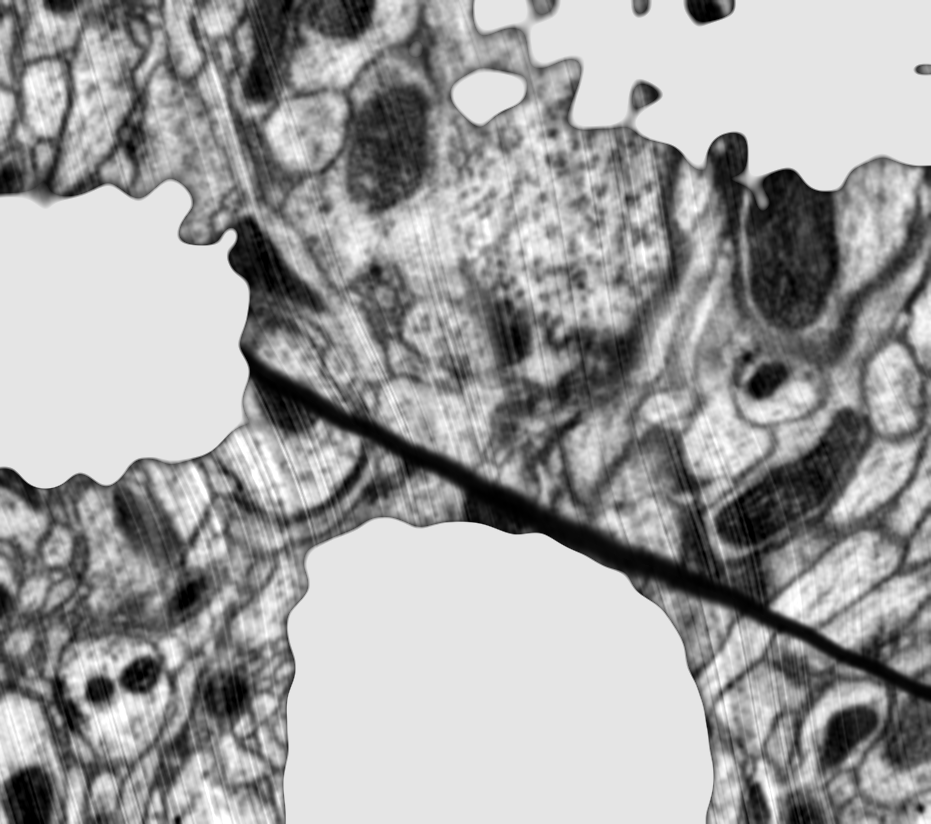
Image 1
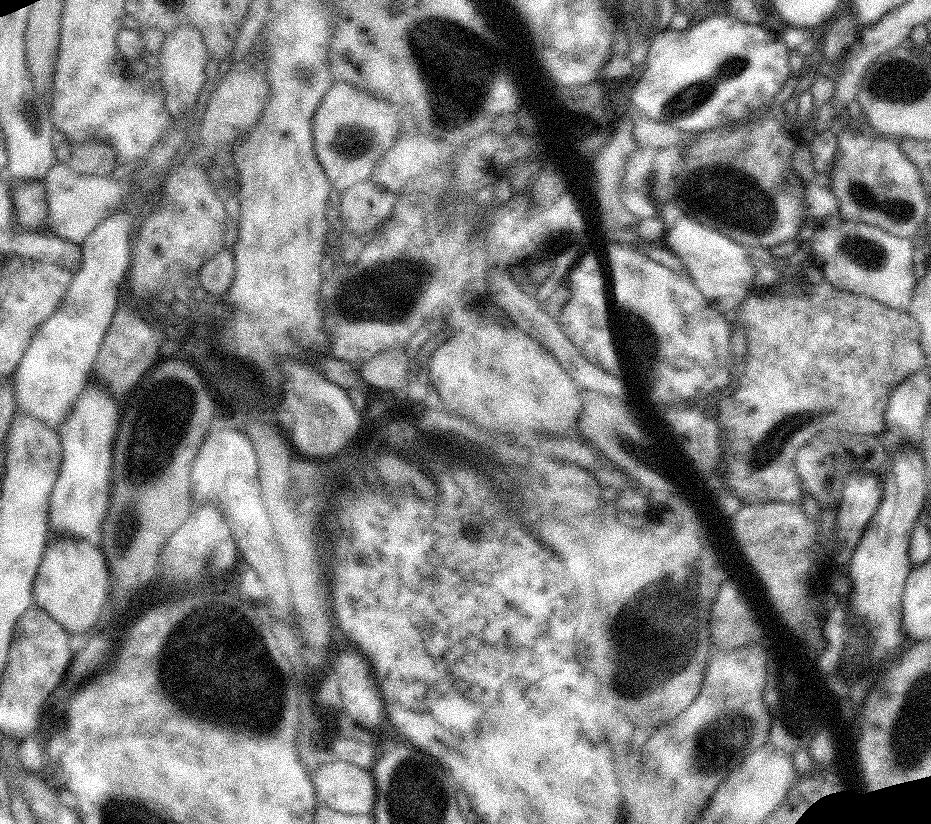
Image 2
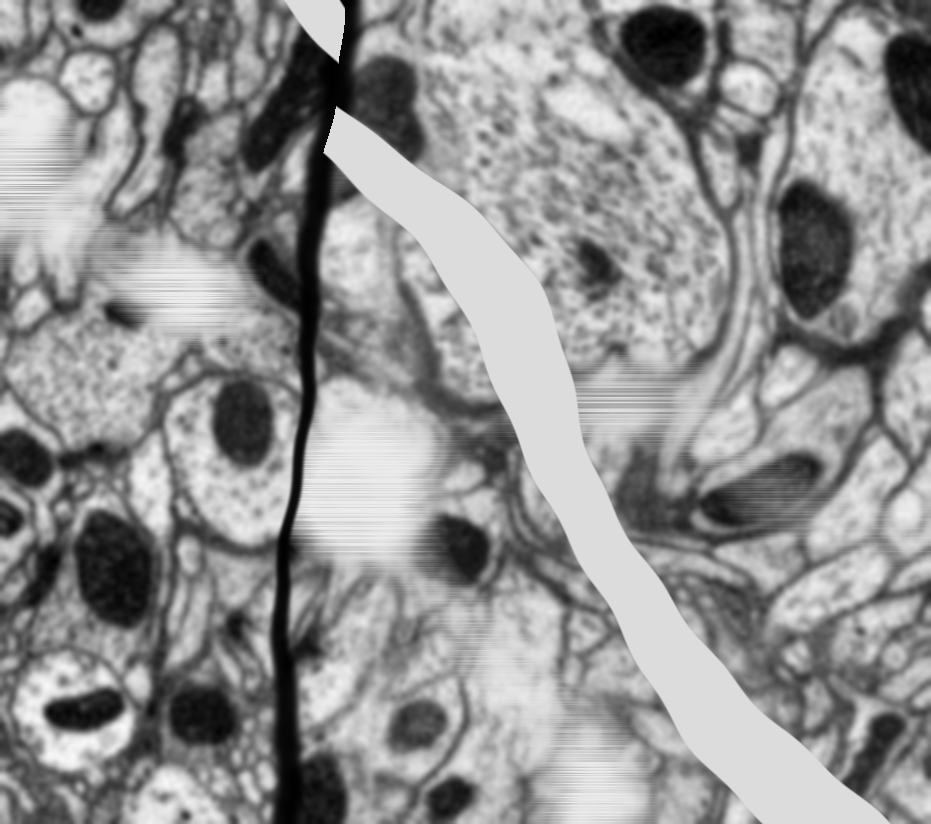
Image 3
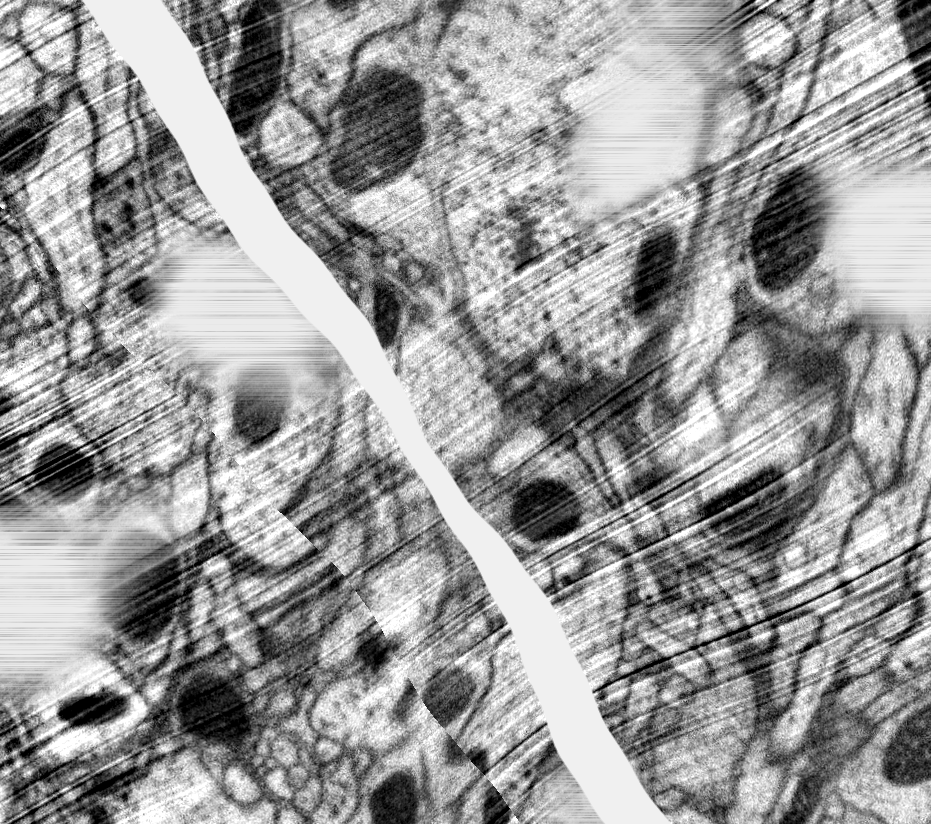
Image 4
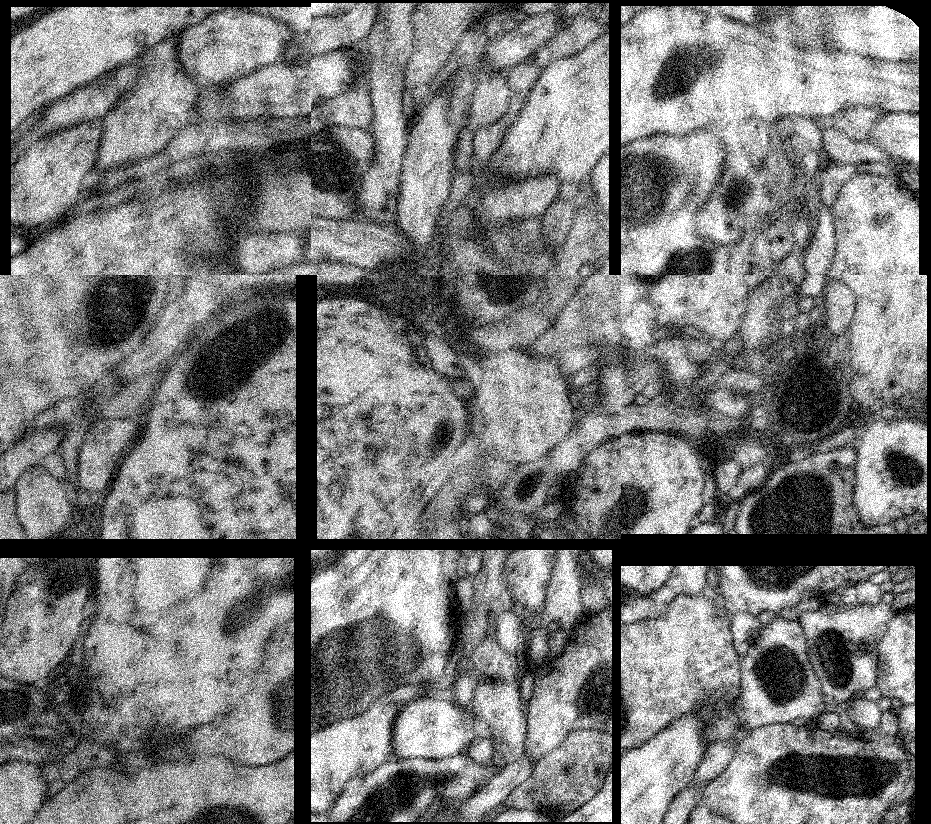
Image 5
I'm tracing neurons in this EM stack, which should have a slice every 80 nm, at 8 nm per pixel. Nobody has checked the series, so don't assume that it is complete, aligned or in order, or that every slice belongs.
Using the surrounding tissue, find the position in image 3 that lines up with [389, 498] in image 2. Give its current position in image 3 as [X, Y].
[646, 331]

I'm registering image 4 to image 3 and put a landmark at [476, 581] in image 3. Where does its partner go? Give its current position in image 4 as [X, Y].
[561, 538]

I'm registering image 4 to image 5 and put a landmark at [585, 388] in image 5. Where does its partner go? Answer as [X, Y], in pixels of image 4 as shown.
[379, 490]

